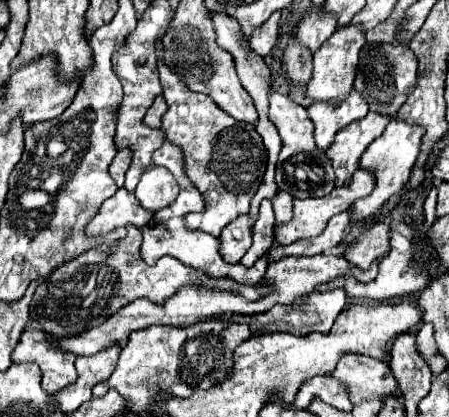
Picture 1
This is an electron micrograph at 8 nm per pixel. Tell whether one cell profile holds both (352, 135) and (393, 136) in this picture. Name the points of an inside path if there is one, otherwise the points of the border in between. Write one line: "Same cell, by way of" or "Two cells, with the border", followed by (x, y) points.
Two cells, with the border (359, 168), (358, 163), (364, 151), (367, 151), (367, 148), (384, 133), (394, 117)

